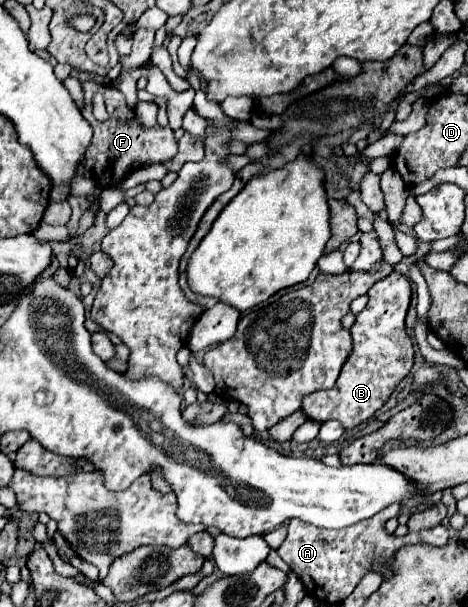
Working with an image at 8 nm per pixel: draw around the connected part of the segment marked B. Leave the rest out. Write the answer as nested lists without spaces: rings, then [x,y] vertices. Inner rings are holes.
[[[400,272],[388,274],[368,290],[368,306],[356,316],[356,324],[350,334],[354,350],[346,360],[338,382],[330,390],[312,392],[302,400],[302,412],[316,422],[338,420],[346,430],[356,428],[368,420],[378,408],[386,404],[396,384],[412,368],[414,346],[404,330],[404,318],[410,304],[410,280]]]

